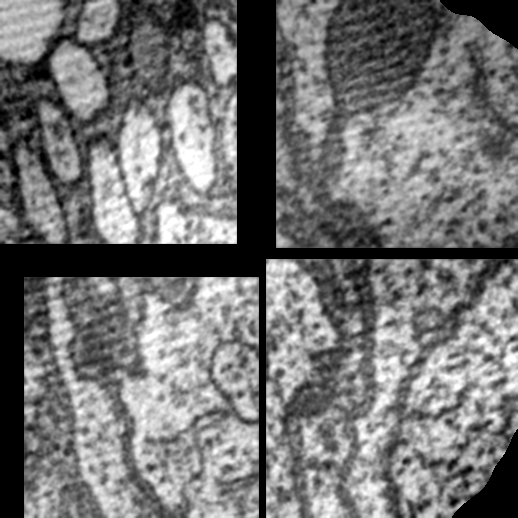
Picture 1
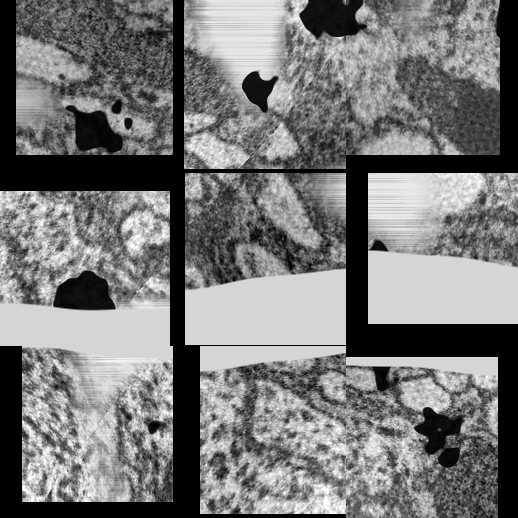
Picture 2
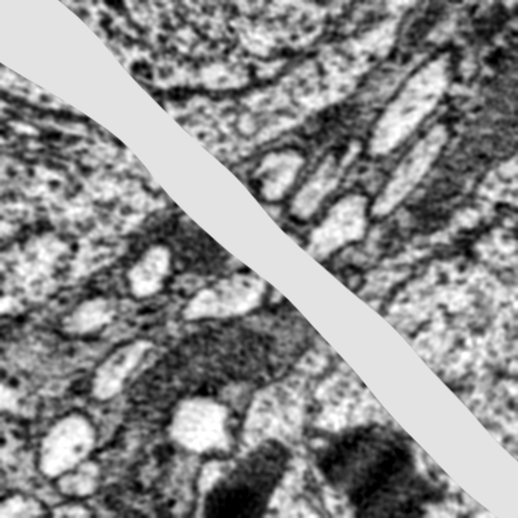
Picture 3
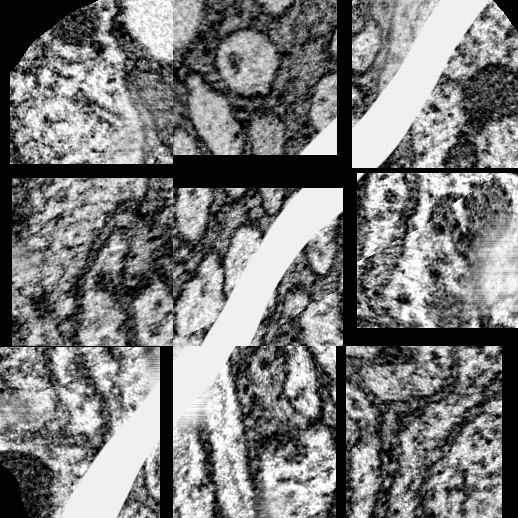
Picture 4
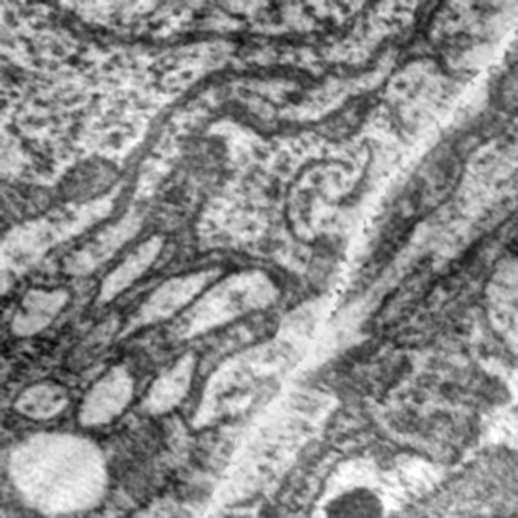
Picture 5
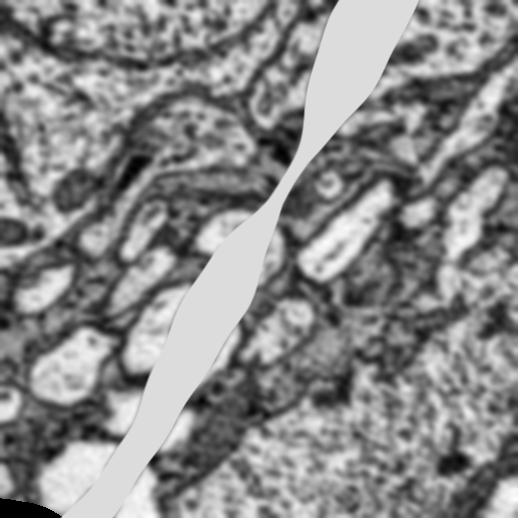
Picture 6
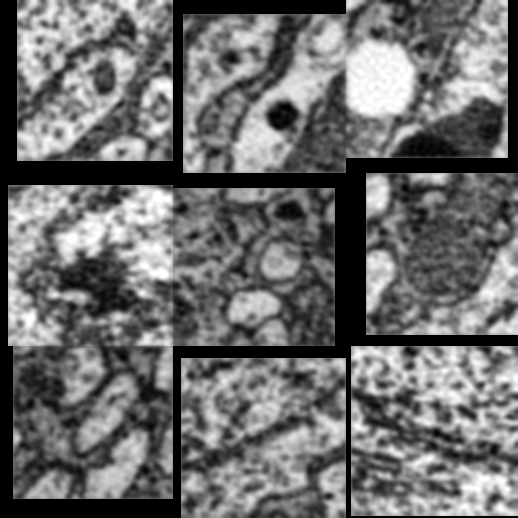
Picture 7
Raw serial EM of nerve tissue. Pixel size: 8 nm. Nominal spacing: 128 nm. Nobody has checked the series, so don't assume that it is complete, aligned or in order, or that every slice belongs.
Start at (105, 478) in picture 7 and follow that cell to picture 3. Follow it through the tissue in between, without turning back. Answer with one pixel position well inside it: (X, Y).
(346, 224)

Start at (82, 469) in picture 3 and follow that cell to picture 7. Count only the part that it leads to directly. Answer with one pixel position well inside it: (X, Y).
(274, 337)

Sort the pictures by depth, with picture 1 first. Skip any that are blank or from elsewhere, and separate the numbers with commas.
1, 5, 4, 6, 7, 2, 3

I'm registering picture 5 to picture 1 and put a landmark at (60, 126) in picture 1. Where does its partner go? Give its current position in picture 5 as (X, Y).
(134, 415)

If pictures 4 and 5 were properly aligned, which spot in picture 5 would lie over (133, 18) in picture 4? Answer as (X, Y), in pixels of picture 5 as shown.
(94, 493)

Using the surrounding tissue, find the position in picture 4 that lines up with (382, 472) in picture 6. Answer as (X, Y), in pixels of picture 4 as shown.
(40, 238)

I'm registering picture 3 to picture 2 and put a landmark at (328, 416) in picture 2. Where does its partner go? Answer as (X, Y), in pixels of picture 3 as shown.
(32, 307)

